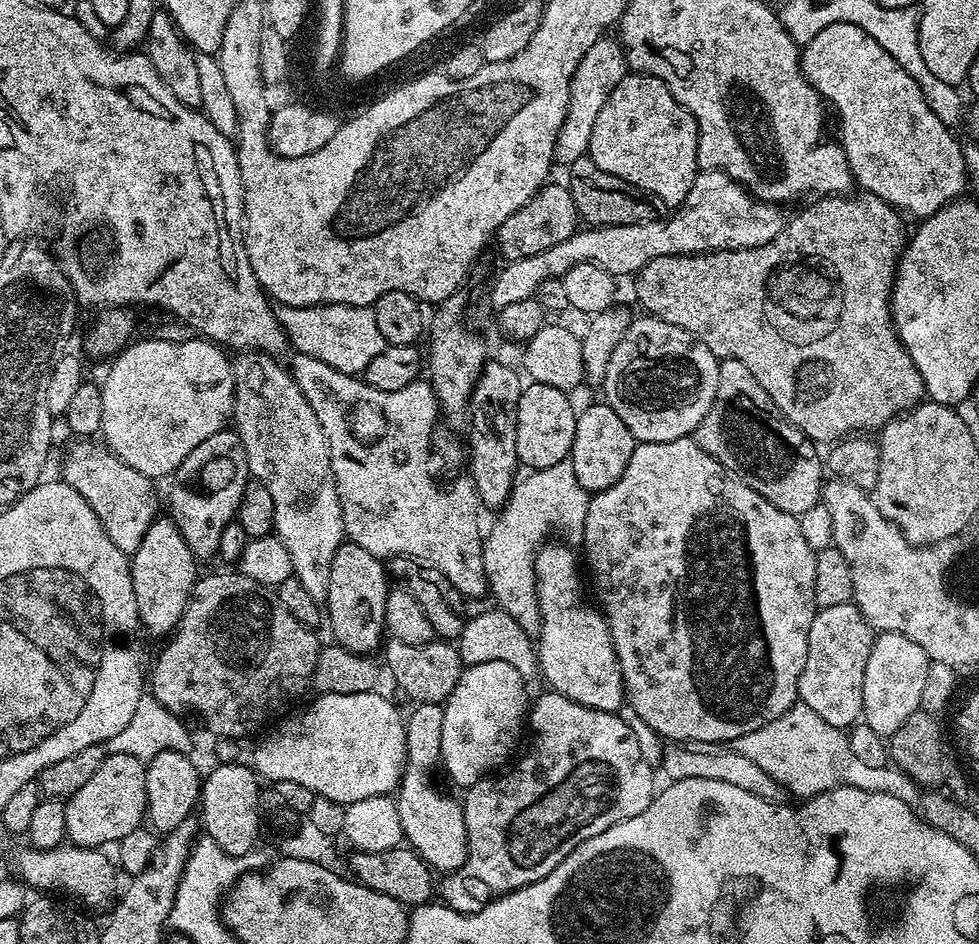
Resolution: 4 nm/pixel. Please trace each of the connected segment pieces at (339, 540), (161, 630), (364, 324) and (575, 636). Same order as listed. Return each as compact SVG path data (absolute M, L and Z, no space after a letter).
M244 350L234 360L235 404L232 405L231 419L235 422L234 430L244 447L249 477L258 479L262 486L268 484L270 496L274 498L274 535L286 546L292 563L295 580L302 582L310 598L317 602L328 599L330 590L330 566L334 554L345 543L342 510L336 493L336 483L332 477L332 467L328 461L328 443L326 434L306 402L306 398L292 378L291 371L276 364L277 357L259 350Z
M157 518L150 530L146 530L138 550L131 553L130 563L134 598L143 631L159 638L171 636L192 596L192 585L198 579L198 561L192 555L190 546L186 546L186 538L182 538L172 519Z
M320 304L302 308L279 305L275 313L295 353L312 357L340 373L355 376L363 373L367 363L386 346L370 306Z
M548 542L543 545L536 553L536 601L540 607L540 630L538 633L538 647L536 649L536 659L538 661L538 672L542 677L544 675L544 680L551 691L562 694L566 698L570 698L574 702L578 702L582 706L587 708L593 708L599 712L615 712L619 713L621 711L622 705L625 703L626 697L624 694L624 679L620 673L620 667L618 666L618 658L614 654L614 642L612 641L612 635L608 629L608 623L604 620L603 615L591 603L590 605L584 601L584 596L580 593L580 576L582 580L582 572L576 569L576 560L578 564L578 556L571 552L564 544L552 544L553 542Z

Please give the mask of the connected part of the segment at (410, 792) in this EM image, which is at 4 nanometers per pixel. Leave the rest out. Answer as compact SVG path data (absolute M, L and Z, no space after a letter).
M430 703L416 704L413 709L405 721L407 764L402 769L394 796L398 816L409 847L419 853L430 868L444 872L442 874L452 874L465 864L468 853L463 805L457 799L439 794L430 783L422 782L421 774L416 772L422 764L422 752L435 755L439 751L444 711L441 705Z

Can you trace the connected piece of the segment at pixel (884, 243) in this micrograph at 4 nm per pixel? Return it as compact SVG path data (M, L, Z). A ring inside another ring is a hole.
M864 192L860 196L853 194L833 194L823 198L813 199L809 208L804 208L796 217L785 223L784 229L773 238L766 246L757 248L739 248L726 252L702 252L698 256L663 256L646 262L646 266L635 273L636 300L641 304L643 311L650 316L656 316L662 322L670 322L670 326L678 326L686 330L698 342L714 353L717 358L737 360L754 374L758 386L770 394L774 406L798 431L804 433L809 440L820 446L828 446L833 442L842 440L853 434L868 434L873 430L884 427L888 421L893 420L915 408L925 399L926 393L922 376L914 366L910 354L902 346L900 336L892 325L892 283L896 281L896 265L900 262L900 254L906 243L904 224L901 213L897 212L882 198ZM880 376L884 376L884 408L876 401L872 391L876 388Z

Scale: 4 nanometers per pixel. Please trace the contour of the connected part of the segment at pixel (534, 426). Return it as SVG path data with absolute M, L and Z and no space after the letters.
M525 383L516 403L516 459L525 469L554 466L572 454L578 408L572 405L569 393L545 384Z

